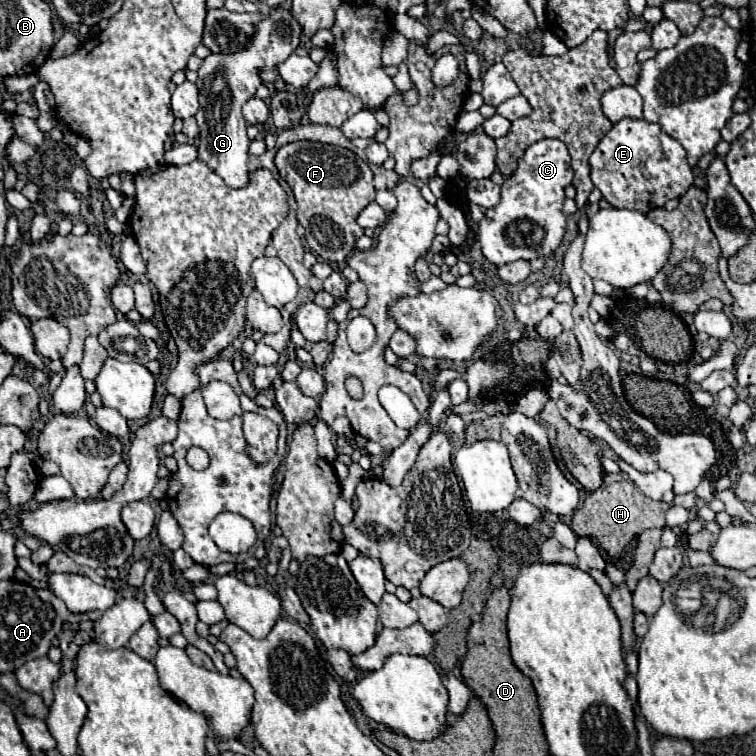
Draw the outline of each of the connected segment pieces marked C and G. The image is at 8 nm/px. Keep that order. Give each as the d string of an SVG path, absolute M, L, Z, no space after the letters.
M542 140L530 146L524 158L520 158L518 170L502 184L502 202L488 208L484 220L478 224L482 254L492 264L504 266L518 258L534 260L536 256L548 256L556 250L566 228L562 204L566 198L564 186L568 184L572 184L572 166L566 144L560 140Z
M286 8L272 10L258 26L256 36L250 46L232 56L208 56L198 70L198 90L200 90L200 110L196 112L196 122L200 128L198 158L206 162L230 188L242 188L250 182L248 168L248 146L246 120L242 116L242 104L248 102L256 88L262 84L258 72L274 70L284 62L294 48L300 44L302 28Z

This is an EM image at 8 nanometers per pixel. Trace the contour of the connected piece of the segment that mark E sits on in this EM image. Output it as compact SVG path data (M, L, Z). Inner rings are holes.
M622 118L616 122L610 132L600 140L596 150L590 156L590 176L594 186L602 192L604 200L612 204L614 208L626 208L626 210L638 210L642 214L648 214L656 206L664 206L672 198L680 198L688 192L688 188L694 182L694 174L690 164L686 162L686 150L674 138L670 138L658 124L650 124L646 120L632 120Z

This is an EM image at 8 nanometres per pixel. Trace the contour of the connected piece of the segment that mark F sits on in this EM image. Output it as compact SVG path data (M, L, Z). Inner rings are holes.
M292 142L282 148L278 148L274 164L280 172L280 176L286 180L286 184L292 188L296 198L296 216L298 222L306 230L306 242L308 246L320 254L324 260L332 264L344 262L354 252L354 242L364 234L364 230L358 226L356 218L358 214L374 200L374 184L372 184L372 170L366 162L362 162L352 150L336 148L320 142Z

